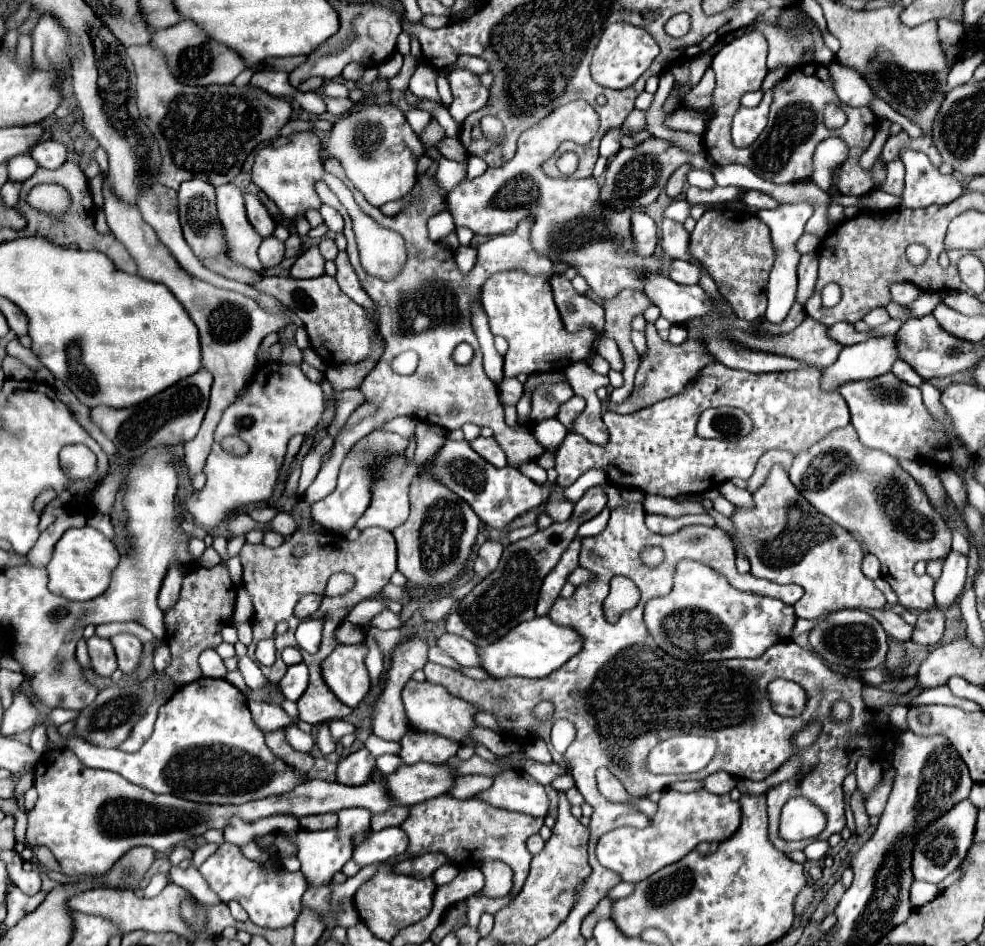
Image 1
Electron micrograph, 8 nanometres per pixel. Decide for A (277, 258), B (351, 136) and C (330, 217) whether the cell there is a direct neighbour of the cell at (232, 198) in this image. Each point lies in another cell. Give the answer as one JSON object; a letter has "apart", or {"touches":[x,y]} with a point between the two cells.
{"A":{"touches":[258,255]},"B":"apart","C":"apart"}

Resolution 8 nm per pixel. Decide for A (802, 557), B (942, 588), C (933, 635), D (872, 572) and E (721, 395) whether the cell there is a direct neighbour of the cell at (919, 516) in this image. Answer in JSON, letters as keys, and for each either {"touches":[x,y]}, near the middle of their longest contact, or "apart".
{"A":{"touches":[815,508]},"B":{"touches":[933,593]},"C":{"touches":[924,609]},"D":{"touches":[877,559]},"E":{"touches":[822,438]}}

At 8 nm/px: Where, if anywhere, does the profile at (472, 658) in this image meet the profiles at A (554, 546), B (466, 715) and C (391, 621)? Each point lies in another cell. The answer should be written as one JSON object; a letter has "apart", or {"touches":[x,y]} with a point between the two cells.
{"A":{"touches":[463,637]},"B":"apart","C":"apart"}

